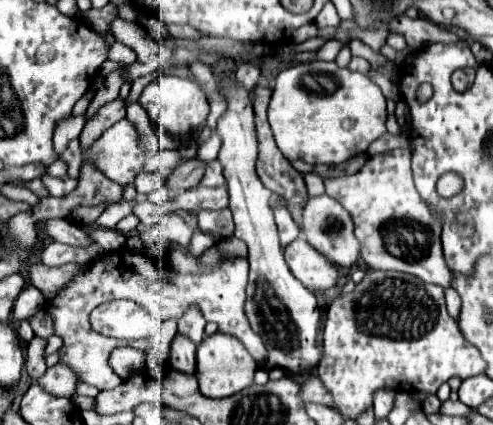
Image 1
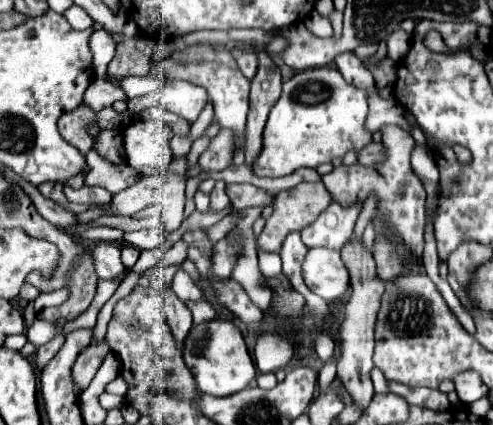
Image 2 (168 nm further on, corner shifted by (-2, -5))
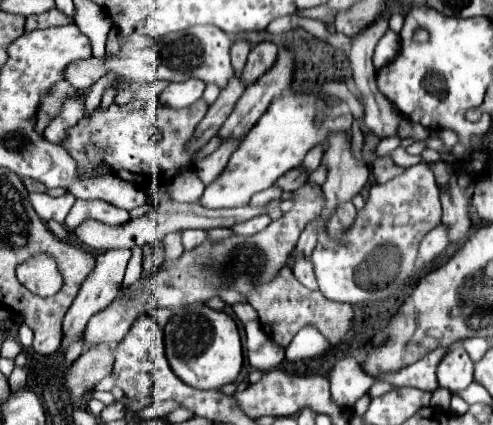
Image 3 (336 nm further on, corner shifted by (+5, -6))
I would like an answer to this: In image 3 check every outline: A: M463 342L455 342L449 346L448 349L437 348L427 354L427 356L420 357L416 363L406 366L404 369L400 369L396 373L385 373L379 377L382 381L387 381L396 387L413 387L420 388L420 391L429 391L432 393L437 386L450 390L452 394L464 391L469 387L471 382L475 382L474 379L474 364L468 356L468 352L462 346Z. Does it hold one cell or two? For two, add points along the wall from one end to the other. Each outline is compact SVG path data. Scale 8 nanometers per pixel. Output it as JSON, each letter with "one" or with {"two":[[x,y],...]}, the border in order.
{"A":{"two":[[447,349],[435,368],[437,385]]}}

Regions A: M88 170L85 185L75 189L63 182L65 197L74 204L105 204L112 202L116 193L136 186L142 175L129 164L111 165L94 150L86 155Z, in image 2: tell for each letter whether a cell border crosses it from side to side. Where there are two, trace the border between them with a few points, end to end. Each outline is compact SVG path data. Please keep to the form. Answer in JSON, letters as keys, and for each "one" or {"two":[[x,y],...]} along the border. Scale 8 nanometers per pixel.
{"A":{"two":[[85,184],[103,186],[114,195]]}}

